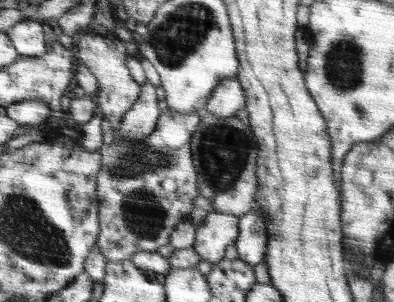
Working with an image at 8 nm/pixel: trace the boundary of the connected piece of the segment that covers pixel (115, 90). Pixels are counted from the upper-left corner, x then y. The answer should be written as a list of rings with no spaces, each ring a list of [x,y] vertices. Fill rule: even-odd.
[[[84,34],[78,43],[77,52],[79,52],[78,59],[81,60],[81,64],[87,66],[99,82],[100,92],[97,92],[96,98],[104,119],[109,120],[115,131],[119,130],[125,112],[134,106],[140,93],[140,85],[133,81],[126,66],[129,55],[124,42],[117,36],[105,38],[99,34]]]

